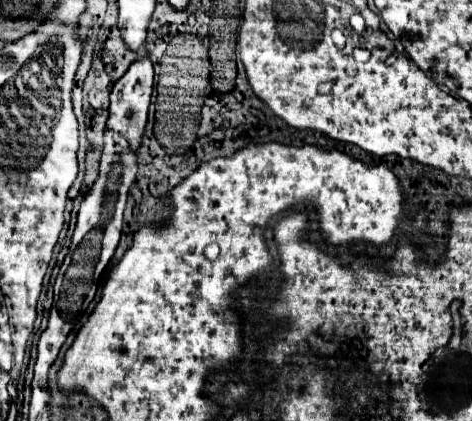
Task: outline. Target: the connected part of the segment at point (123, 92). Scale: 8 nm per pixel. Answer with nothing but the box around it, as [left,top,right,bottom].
[107,57,153,151]

